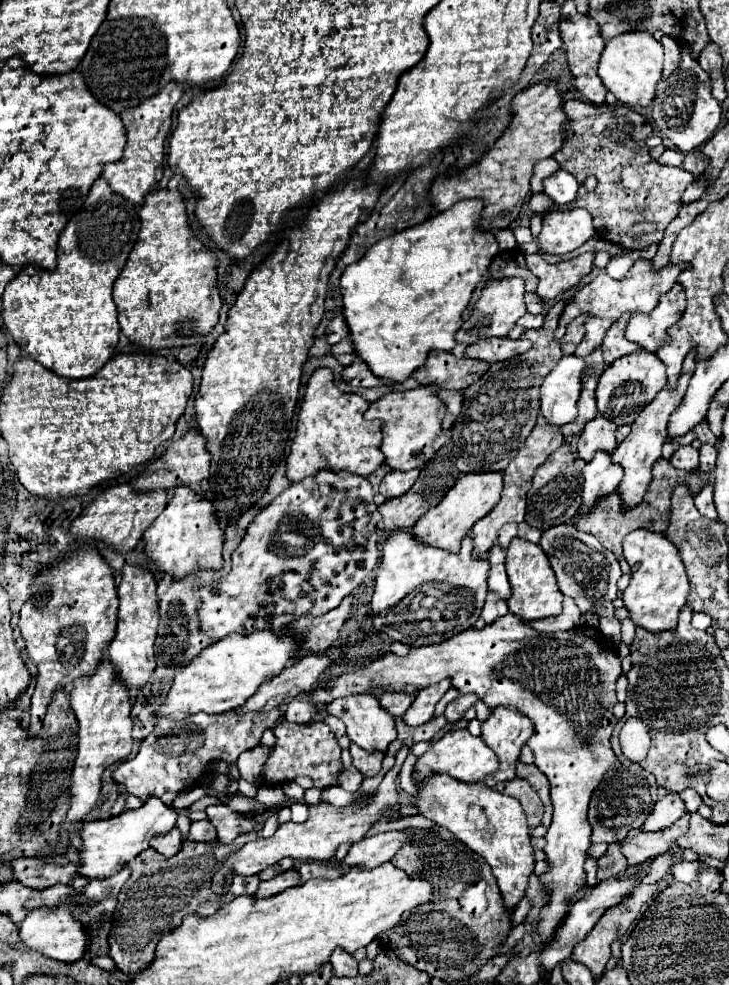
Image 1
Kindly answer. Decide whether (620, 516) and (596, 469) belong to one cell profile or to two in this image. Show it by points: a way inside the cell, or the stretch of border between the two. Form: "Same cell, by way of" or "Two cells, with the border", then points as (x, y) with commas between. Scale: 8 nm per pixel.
Two cells, with the border (578, 515), (586, 514), (586, 511), (591, 509), (591, 506), (599, 498), (610, 494), (618, 487)

